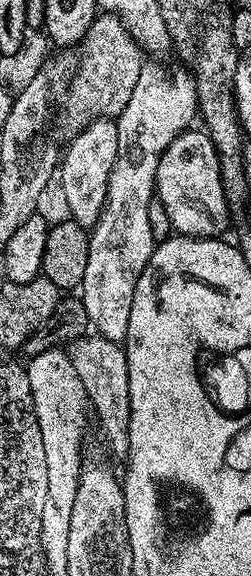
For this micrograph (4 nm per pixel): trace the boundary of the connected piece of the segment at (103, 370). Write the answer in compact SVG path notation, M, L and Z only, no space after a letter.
M90 333L87 339L78 337L68 347L72 365L76 369L76 377L80 377L80 385L84 385L84 393L89 406L98 414L98 423L102 426L102 435L110 446L112 454L118 461L125 460L130 454L128 441L128 421L132 413L132 401L128 397L128 361L123 346L113 343L103 335Z

